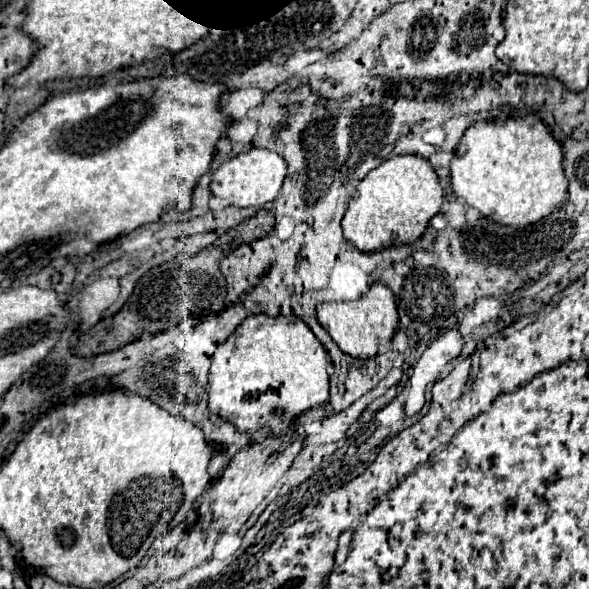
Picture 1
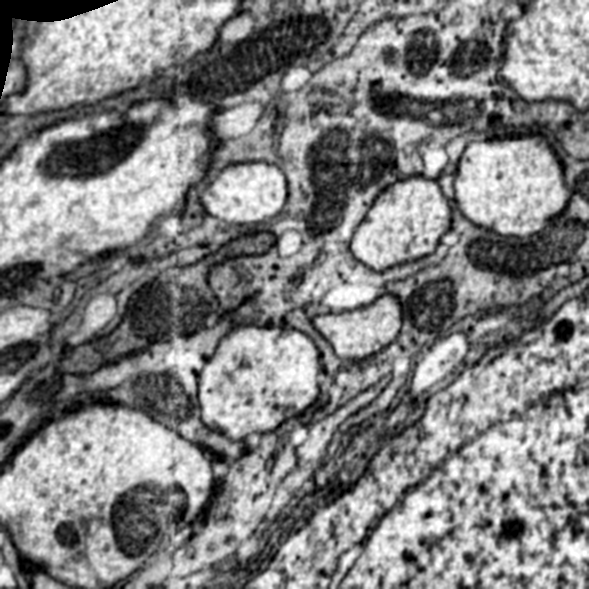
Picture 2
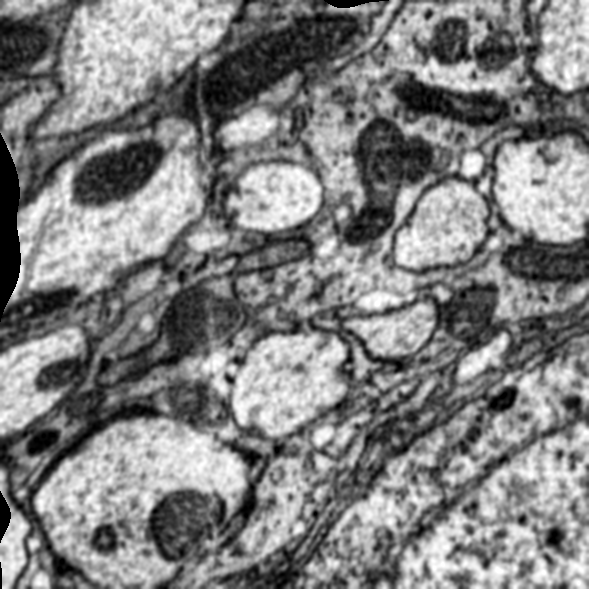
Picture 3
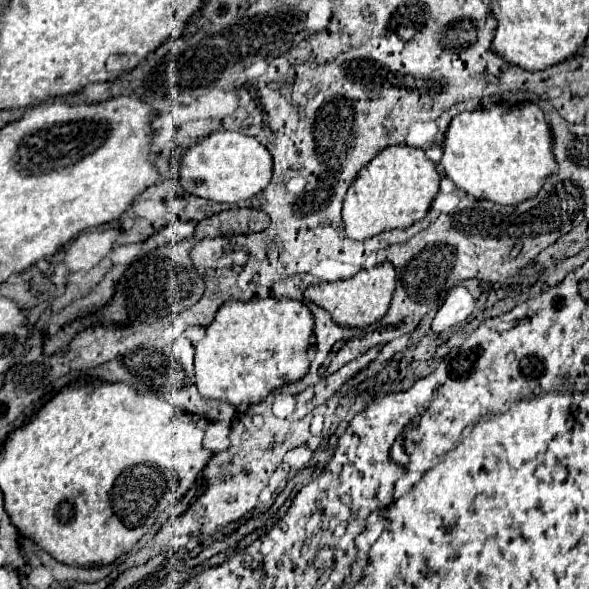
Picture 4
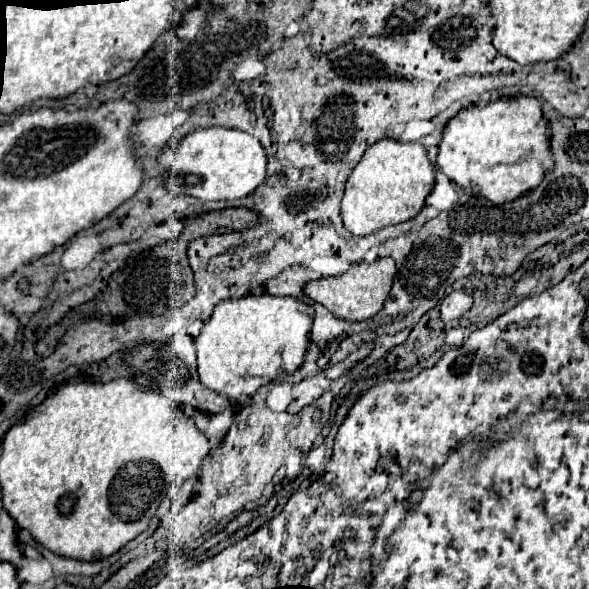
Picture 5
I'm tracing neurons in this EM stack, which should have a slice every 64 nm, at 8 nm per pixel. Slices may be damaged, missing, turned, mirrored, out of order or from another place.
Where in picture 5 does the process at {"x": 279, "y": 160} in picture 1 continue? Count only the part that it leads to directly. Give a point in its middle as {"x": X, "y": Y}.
{"x": 229, "y": 164}

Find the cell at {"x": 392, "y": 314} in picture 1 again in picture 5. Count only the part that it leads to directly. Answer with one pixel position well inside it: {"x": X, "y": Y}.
{"x": 357, "y": 295}

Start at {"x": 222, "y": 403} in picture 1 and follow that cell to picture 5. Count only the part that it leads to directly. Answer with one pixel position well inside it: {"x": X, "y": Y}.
{"x": 250, "y": 341}

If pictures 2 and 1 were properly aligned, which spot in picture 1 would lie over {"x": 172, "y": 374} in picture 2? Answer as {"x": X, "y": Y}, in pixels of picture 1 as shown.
{"x": 181, "y": 353}

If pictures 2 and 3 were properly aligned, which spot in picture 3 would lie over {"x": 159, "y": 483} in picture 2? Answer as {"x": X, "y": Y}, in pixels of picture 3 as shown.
{"x": 200, "y": 492}

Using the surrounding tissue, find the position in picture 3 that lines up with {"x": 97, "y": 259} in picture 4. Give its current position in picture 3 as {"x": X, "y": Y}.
{"x": 143, "y": 292}

